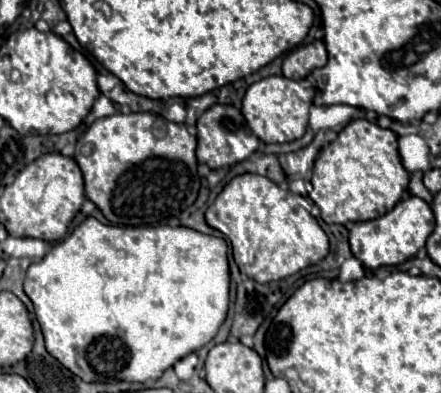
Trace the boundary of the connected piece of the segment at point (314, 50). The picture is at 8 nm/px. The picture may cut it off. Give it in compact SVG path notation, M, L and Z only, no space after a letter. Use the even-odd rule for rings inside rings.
M314 41L308 45L302 45L294 51L290 51L284 57L282 63L282 73L288 79L304 79L308 77L316 67L324 67L326 65L326 47L322 41Z

